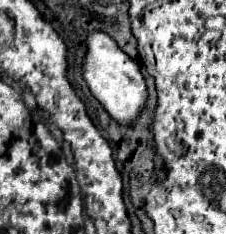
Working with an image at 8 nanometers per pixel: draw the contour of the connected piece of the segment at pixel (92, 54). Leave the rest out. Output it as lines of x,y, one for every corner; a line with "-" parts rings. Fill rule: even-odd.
91,31
85,39
85,57
81,69
85,83
89,85
93,97
103,105
103,109
123,125
133,123
147,99
147,87
139,65
127,53
123,53
107,33

